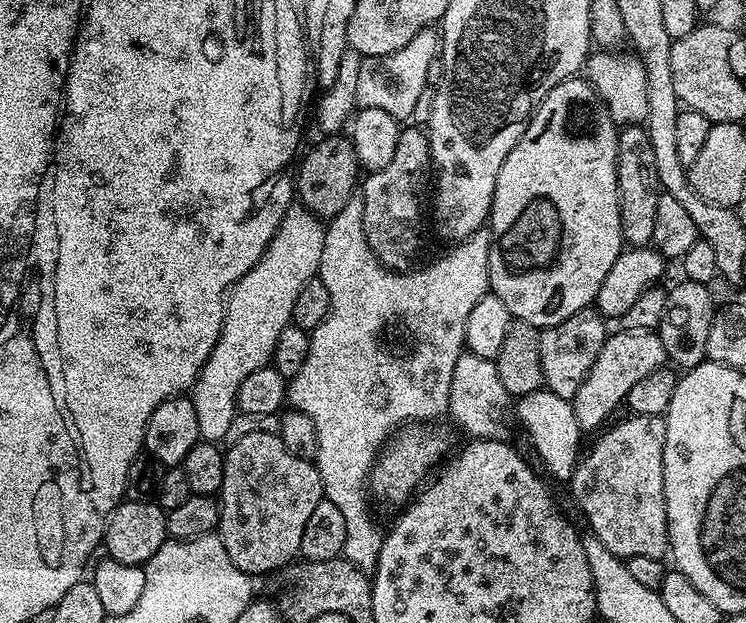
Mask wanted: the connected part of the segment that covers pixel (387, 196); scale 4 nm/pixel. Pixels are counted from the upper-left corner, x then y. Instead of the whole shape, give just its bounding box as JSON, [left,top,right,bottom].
[358,127,433,270]

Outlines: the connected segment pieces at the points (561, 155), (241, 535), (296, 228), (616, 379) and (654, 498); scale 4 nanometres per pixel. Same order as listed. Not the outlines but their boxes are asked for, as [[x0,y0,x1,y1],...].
[[488,78,625,330],[218,431,323,576],[190,207,325,441],[570,331,666,433],[570,414,670,561]]

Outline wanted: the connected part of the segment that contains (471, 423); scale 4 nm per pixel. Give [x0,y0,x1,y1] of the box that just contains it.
[447,351,514,442]

